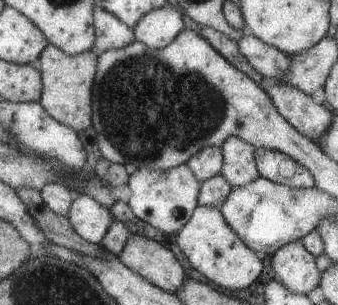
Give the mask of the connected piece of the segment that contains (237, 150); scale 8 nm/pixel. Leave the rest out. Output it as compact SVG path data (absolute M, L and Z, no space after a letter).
M226 138L219 146L223 163L220 174L231 187L239 187L259 177L254 162L254 147L241 138Z

